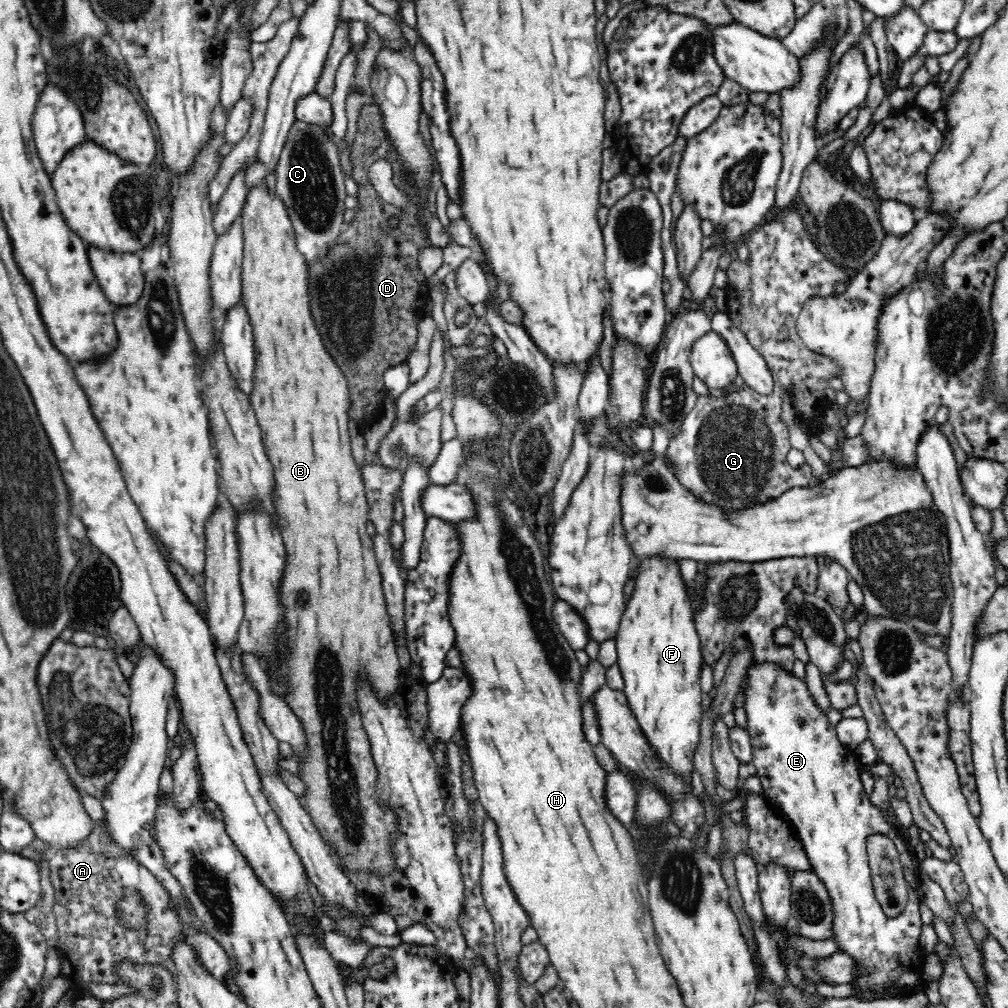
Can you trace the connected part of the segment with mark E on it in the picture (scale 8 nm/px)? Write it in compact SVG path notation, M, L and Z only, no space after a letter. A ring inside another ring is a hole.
M772 663L755 664L755 667L749 670L748 676L745 711L750 729L753 761L764 788L763 794L798 834L813 874L824 883L830 895L830 902L833 904L832 939L838 945L838 951L850 955L858 975L858 978L854 976L852 982L848 982L854 989L854 993L848 997L860 999L861 1002L881 1002L888 997L917 992L922 984L926 984L922 975L924 954L918 941L924 925L920 919L922 897L917 877L921 862L916 860L906 847L904 839L898 836L882 811L871 804L863 788L859 770L861 764L856 754L853 749L839 742L837 732L826 714L814 705L807 684L800 681L796 675L786 673ZM875 834L890 837L894 841L910 891L906 908L896 918L888 918L884 914L871 881L867 840Z

